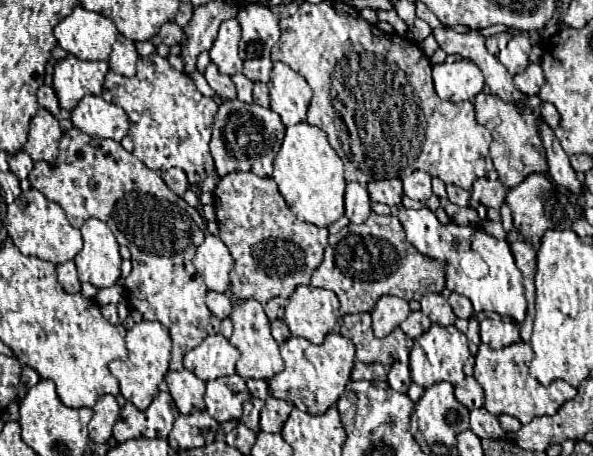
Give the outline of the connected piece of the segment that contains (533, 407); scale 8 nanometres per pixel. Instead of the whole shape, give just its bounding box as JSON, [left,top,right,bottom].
[475,341,577,423]

